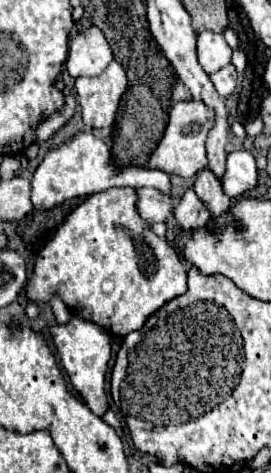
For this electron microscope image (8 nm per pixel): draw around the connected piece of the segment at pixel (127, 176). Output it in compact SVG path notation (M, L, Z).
M80 133L70 143L50 151L38 165L32 177L32 203L38 211L62 205L66 199L100 193L112 187L156 187L162 193L170 193L170 179L164 171L146 167L118 167L110 155L110 149L92 133Z

